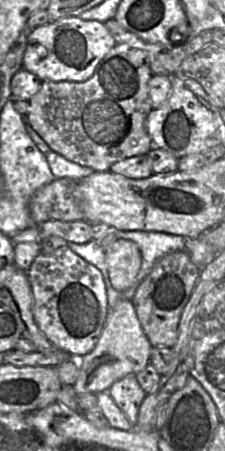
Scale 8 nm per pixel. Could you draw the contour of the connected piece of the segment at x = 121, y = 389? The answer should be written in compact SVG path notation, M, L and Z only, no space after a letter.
M126 375L114 382L107 390L115 404L127 417L132 427L136 424L139 407L147 395L139 385L135 375Z

